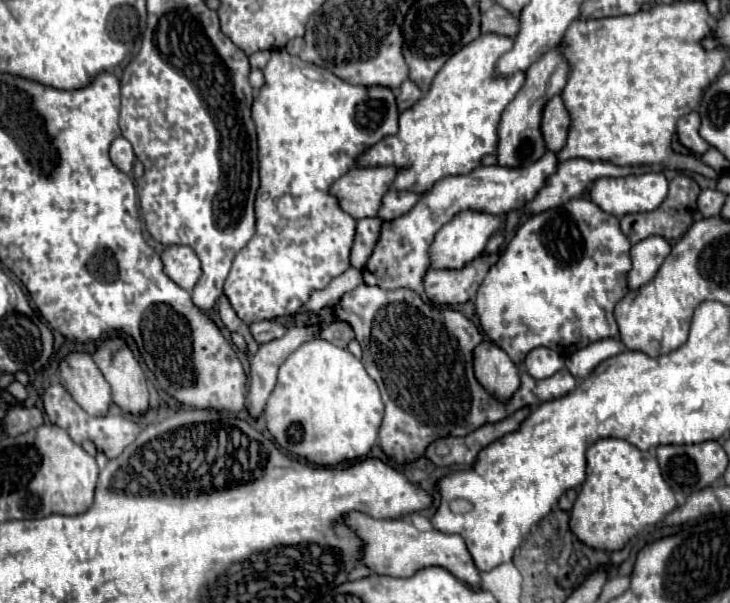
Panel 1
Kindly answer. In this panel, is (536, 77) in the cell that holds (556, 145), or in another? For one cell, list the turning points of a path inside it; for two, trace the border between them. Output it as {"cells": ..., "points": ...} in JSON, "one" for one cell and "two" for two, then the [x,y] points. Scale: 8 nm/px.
{"cells":"two","points":[[548,151],[541,130],[542,111],[545,109],[546,103],[549,102],[551,98],[554,98],[556,95],[560,95]]}

